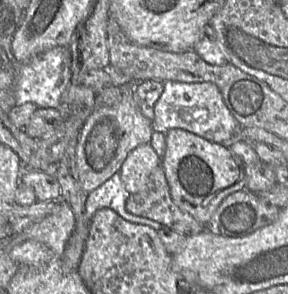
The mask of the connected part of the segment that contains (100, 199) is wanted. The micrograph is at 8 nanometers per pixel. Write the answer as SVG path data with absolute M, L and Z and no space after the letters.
M115 173L95 190L87 193L84 215L90 224L95 213L101 208L110 208L128 222L146 225L158 232L164 225L154 220L133 215L126 209L126 201L130 193L125 189L119 173Z

